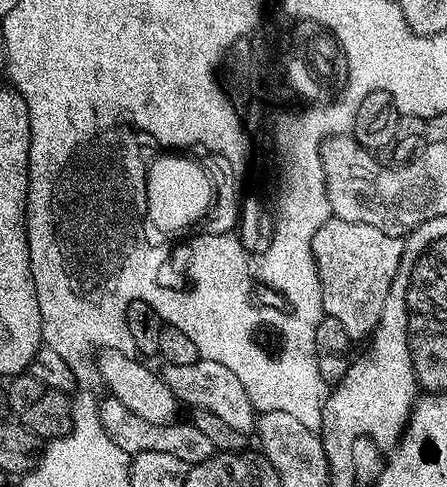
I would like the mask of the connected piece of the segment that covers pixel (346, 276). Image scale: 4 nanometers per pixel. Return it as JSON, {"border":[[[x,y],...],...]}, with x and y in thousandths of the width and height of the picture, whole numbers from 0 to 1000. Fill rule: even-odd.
{"border":[[[745,448],[702,480],[698,528],[720,587],[725,647],[765,665],[781,700],[796,702],[814,688],[817,696],[839,682],[902,520],[904,493],[897,487],[801,456]]]}

